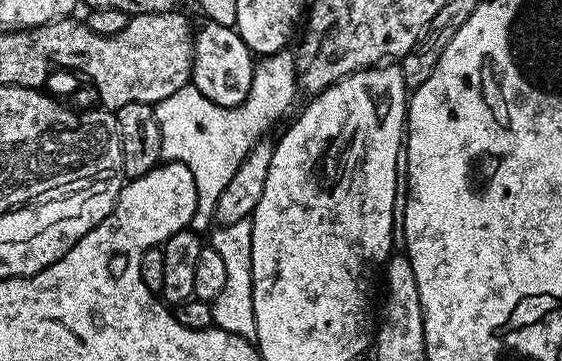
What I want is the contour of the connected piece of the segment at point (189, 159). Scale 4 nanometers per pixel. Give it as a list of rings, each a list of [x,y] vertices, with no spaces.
[[[282,51],[280,53],[260,56],[255,63],[253,71],[253,83],[249,87],[249,95],[237,107],[221,107],[217,103],[213,103],[209,99],[205,99],[205,95],[201,95],[201,91],[197,91],[195,86],[188,83],[185,87],[181,87],[181,91],[173,91],[173,95],[169,95],[169,99],[158,102],[154,106],[157,115],[157,123],[161,127],[161,158],[164,162],[179,161],[185,167],[189,167],[189,171],[193,171],[193,179],[197,183],[197,211],[195,213],[213,213],[217,199],[221,195],[221,191],[225,191],[225,183],[229,183],[229,179],[233,179],[233,171],[237,171],[237,167],[241,167],[241,159],[245,159],[245,155],[249,155],[249,151],[256,143],[264,138],[263,131],[274,121],[279,121],[287,113],[287,108],[291,105],[291,89],[297,86],[297,75],[295,74],[295,54],[291,51]]]

